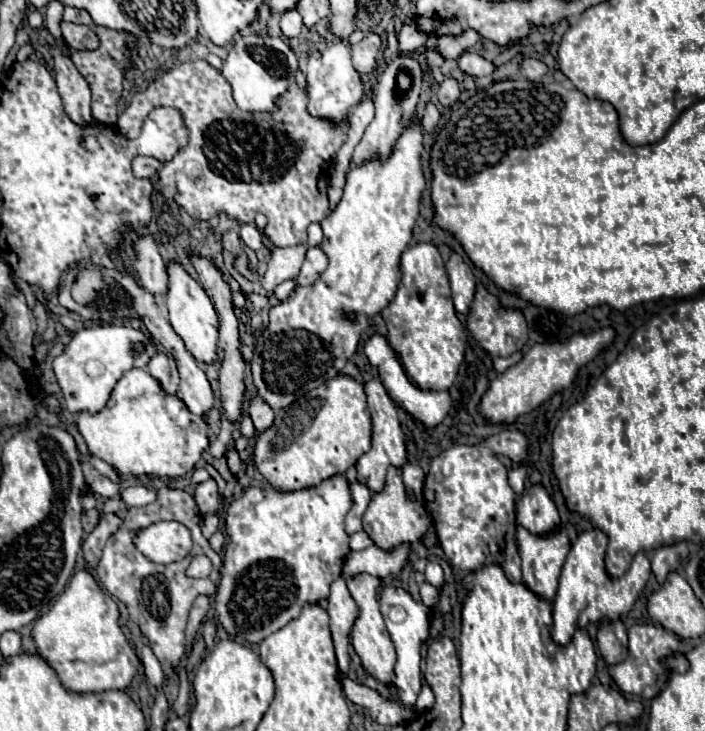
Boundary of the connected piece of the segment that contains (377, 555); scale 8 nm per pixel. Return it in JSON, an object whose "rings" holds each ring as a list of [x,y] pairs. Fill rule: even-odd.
{"rings":[[[372,545],[364,551],[352,551],[346,557],[342,573],[344,573],[344,579],[352,579],[362,573],[368,573],[380,579],[390,579],[406,565],[406,557],[408,557],[408,545],[400,545],[398,549],[394,549],[394,553],[392,551],[386,553],[376,545]]]}

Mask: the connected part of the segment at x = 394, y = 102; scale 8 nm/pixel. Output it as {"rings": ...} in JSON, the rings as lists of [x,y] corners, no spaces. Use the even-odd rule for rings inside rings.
{"rings":[[[404,55],[404,57],[396,57],[388,63],[386,71],[378,79],[378,91],[374,97],[376,115],[374,115],[372,123],[366,127],[364,137],[356,145],[354,155],[352,155],[352,161],[356,165],[364,165],[366,161],[372,161],[372,159],[384,161],[392,155],[392,149],[396,147],[400,133],[404,133],[404,129],[412,123],[412,119],[416,115],[420,85],[422,85],[422,69],[414,57]]]}

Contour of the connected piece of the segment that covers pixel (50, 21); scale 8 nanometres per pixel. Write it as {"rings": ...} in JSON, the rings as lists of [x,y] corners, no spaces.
{"rings":[[[52,1],[46,7],[46,29],[56,37],[56,41],[62,41],[60,22],[63,12],[64,6],[58,1]]]}

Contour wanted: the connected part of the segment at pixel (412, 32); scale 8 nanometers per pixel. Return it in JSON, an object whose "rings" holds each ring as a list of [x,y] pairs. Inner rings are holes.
{"rings":[[[406,21],[404,27],[402,27],[402,31],[400,31],[398,41],[400,41],[398,55],[404,55],[404,53],[410,53],[410,51],[414,51],[416,47],[420,47],[420,45],[426,41],[426,37],[424,37],[424,33],[420,33],[420,31],[416,29],[414,23]]]}

